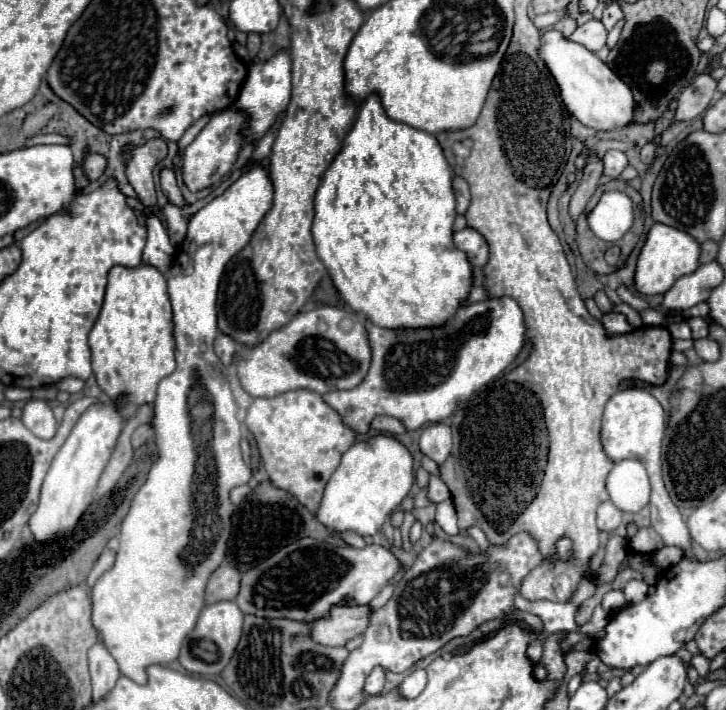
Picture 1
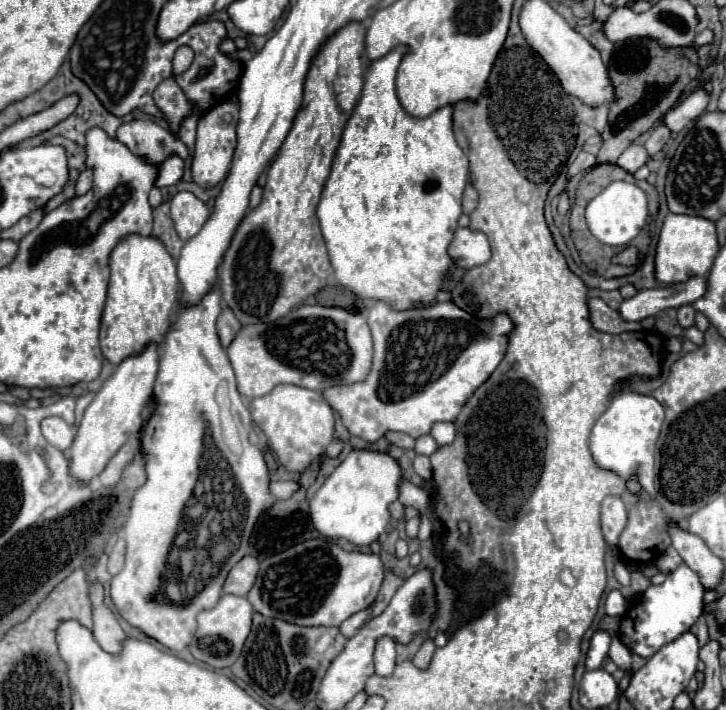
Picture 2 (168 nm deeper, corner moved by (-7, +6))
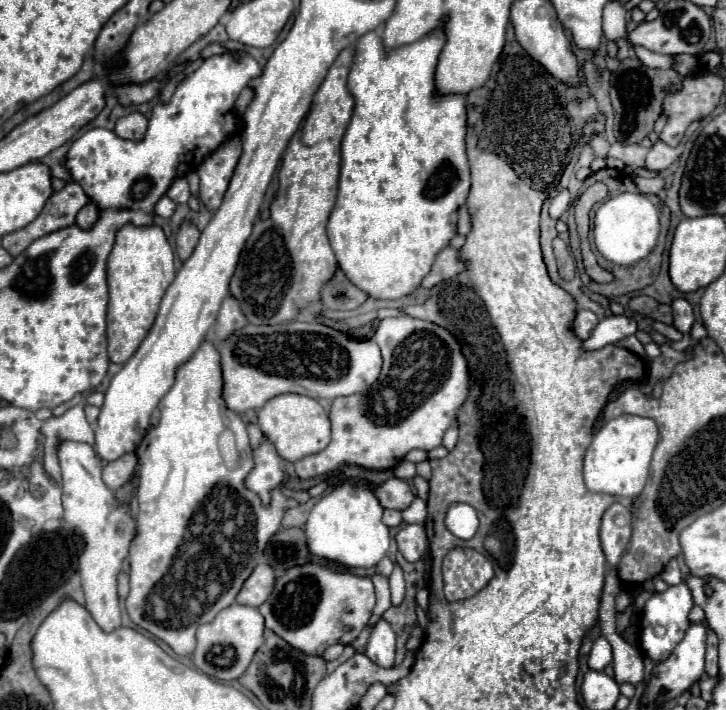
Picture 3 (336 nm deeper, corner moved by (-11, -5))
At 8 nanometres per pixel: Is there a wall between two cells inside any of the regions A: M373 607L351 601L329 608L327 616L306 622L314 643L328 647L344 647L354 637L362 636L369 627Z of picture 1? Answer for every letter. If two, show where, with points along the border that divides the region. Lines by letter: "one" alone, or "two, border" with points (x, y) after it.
A: one

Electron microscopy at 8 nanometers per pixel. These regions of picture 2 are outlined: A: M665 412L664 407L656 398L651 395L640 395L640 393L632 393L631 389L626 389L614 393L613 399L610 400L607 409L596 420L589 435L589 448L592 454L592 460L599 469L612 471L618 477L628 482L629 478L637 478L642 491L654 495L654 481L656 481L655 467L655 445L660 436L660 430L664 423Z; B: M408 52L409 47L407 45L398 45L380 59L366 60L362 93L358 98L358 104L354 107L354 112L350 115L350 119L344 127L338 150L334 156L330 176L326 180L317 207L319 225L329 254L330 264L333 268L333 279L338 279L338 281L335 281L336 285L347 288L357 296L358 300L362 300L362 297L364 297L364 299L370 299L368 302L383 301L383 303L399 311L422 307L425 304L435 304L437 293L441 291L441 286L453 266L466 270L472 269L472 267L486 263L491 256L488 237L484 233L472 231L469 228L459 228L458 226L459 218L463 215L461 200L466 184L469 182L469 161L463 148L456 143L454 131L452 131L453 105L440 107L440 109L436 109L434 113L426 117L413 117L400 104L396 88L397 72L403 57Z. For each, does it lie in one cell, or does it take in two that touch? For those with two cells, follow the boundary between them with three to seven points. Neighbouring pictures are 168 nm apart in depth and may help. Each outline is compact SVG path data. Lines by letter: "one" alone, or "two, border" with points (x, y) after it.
A: one
B: two, border (459, 228), (453, 233), (453, 237), (446, 247), (447, 255), (453, 265)

